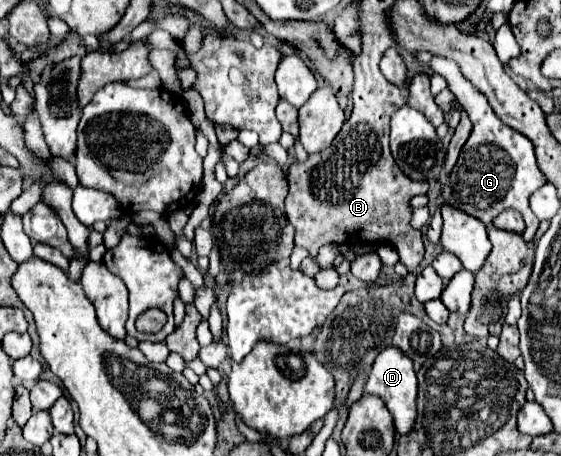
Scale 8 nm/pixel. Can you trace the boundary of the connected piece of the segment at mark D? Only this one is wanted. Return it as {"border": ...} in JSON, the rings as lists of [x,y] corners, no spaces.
{"border":[[[387,347],[375,357],[375,363],[373,363],[367,383],[365,383],[365,393],[379,395],[385,401],[389,413],[393,415],[393,423],[395,423],[395,429],[399,435],[405,435],[407,431],[411,431],[415,415],[417,415],[417,403],[415,403],[417,377],[415,377],[413,361],[399,347]]]}

